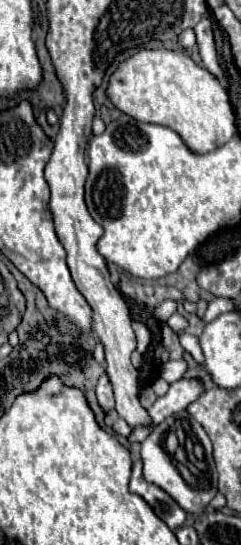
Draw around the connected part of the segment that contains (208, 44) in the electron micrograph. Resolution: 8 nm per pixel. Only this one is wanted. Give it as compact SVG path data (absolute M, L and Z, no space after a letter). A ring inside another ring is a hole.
M203 18L193 30L195 30L195 36L197 36L197 46L199 46L199 56L201 56L203 68L207 68L213 76L217 76L219 80L223 80L223 70L221 70L219 60L217 60L217 50L215 50L211 20Z

